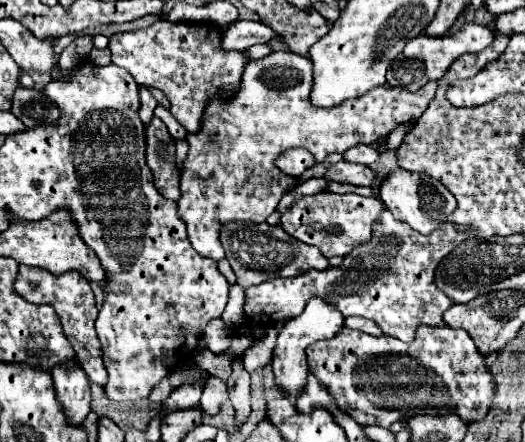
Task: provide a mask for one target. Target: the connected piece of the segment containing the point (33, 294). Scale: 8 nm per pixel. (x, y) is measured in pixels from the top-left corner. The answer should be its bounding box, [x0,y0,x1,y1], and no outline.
[16,264,106,386]

